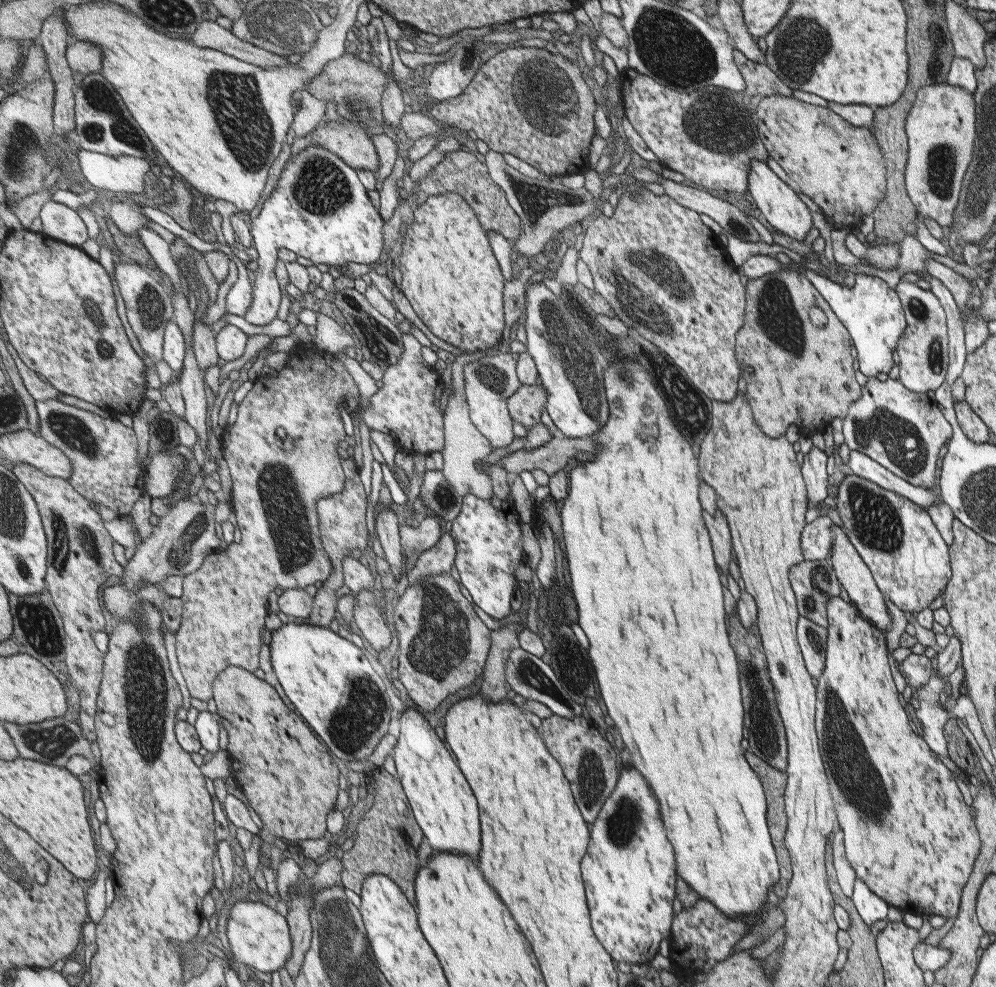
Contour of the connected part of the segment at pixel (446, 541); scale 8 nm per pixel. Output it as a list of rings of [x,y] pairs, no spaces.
[[[443,532],[439,537],[436,545],[431,547],[429,551],[419,553],[412,569],[406,571],[408,584],[421,583],[424,578],[432,576],[432,574],[440,574],[447,572],[453,566],[455,557],[455,543],[451,534]]]

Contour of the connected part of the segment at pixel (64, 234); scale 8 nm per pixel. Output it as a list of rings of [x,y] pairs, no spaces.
[[[49,201],[42,208],[40,217],[44,224],[43,233],[67,244],[80,247],[89,240],[83,218],[65,204]]]

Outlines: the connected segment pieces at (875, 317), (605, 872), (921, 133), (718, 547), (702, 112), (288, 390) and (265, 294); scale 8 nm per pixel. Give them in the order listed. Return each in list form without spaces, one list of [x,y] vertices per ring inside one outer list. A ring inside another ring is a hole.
[[[759,254],[748,258],[738,267],[738,271],[743,276],[746,276],[747,279],[759,278],[764,274],[777,272],[782,269],[804,272],[804,276],[813,283],[817,293],[820,294],[832,311],[837,313],[845,328],[849,329],[849,334],[856,344],[857,360],[859,361],[861,375],[866,378],[875,377],[879,372],[887,374],[891,370],[891,366],[893,366],[893,360],[891,359],[893,350],[897,349],[897,341],[906,327],[902,306],[894,289],[889,288],[889,285],[883,282],[881,278],[860,273],[855,274],[853,286],[850,288],[844,285],[841,286],[831,279],[799,266],[797,263],[791,262],[788,265],[784,265],[773,257]]]
[[[633,768],[621,770],[613,794],[605,799],[596,819],[591,824],[587,852],[581,858],[581,878],[586,896],[590,927],[599,944],[615,962],[625,964],[649,963],[657,954],[659,942],[669,936],[672,926],[673,894],[675,894],[675,858],[667,842],[665,828],[659,818],[659,804],[645,778]]]
[[[946,83],[926,85],[917,90],[904,122],[908,144],[904,185],[909,200],[916,206],[918,218],[932,218],[939,226],[950,226],[951,214],[961,192],[961,180],[971,162],[976,135],[973,122],[975,104],[971,92]]]
[[[719,509],[715,510],[713,516],[709,516],[703,511],[703,520],[709,538],[711,539],[711,548],[713,548],[713,558],[719,570],[727,572],[727,566],[731,560],[731,539],[726,524],[726,519]]]
[[[632,68],[620,72],[620,82],[624,115],[662,167],[682,174],[704,190],[711,188],[731,194],[747,190],[747,170],[752,164],[749,158],[765,163],[768,152],[740,93],[717,86],[707,86],[693,94],[679,93]]]
[[[303,344],[293,347],[290,356],[291,359],[277,372],[276,377],[260,377],[253,382],[252,389],[239,404],[235,423],[224,428],[223,458],[227,458],[231,472],[231,504],[242,540],[230,544],[226,551],[211,554],[201,569],[185,578],[182,599],[187,604],[183,606],[183,626],[177,634],[177,665],[183,672],[191,696],[199,700],[214,698],[215,679],[228,666],[246,668],[251,672],[259,670],[259,654],[263,646],[261,630],[267,622],[269,594],[273,590],[307,588],[327,580],[333,572],[333,564],[321,542],[317,504],[321,499],[345,491],[344,456],[339,456],[337,446],[347,438],[347,434],[339,406],[341,403],[346,406],[347,398],[356,398],[358,402],[358,388],[337,353],[329,353],[317,346],[306,350]],[[279,428],[283,428],[293,439],[293,446],[281,445]]]
[[[310,145],[304,149],[299,156],[290,160],[285,167],[277,188],[273,191],[271,198],[263,203],[262,214],[251,219],[251,232],[254,236],[254,247],[258,252],[258,268],[253,272],[253,291],[251,308],[246,316],[249,323],[263,326],[271,324],[277,319],[279,308],[281,308],[281,294],[275,284],[275,266],[280,259],[279,252],[287,248],[296,252],[299,256],[309,259],[318,266],[340,266],[344,267],[348,262],[357,264],[371,264],[379,258],[381,246],[384,246],[384,238],[381,238],[381,218],[377,210],[369,204],[367,192],[361,186],[361,182],[355,176],[355,170],[347,162],[341,160],[337,154],[319,145]]]

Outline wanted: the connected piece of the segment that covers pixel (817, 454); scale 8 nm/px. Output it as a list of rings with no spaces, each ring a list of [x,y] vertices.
[[[811,447],[804,454],[801,463],[801,474],[808,488],[808,498],[811,506],[816,505],[827,498],[827,456],[817,447]]]

